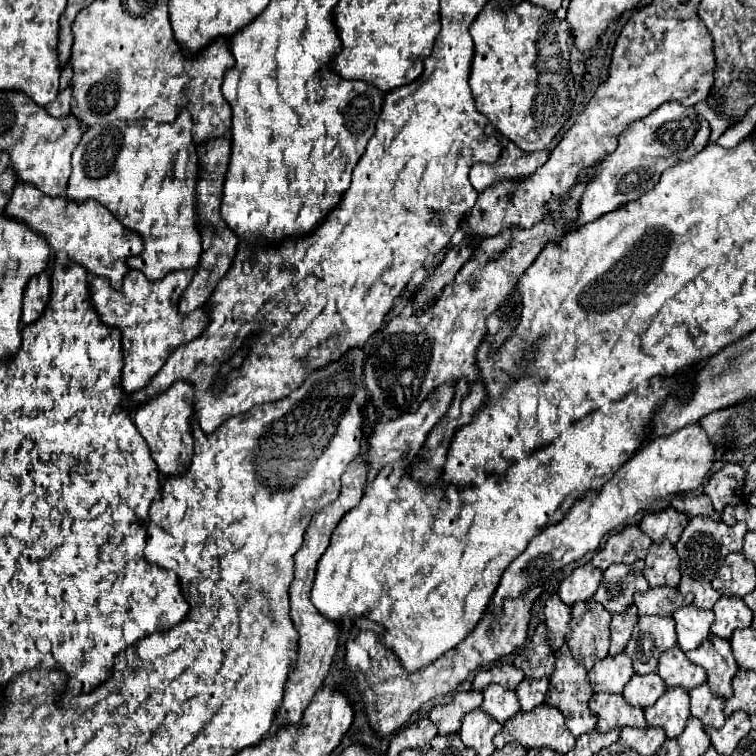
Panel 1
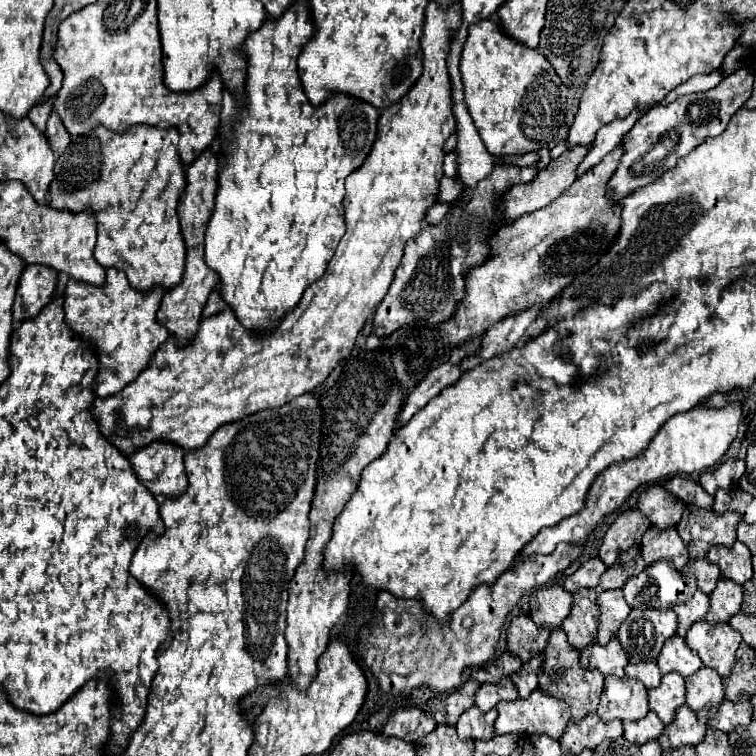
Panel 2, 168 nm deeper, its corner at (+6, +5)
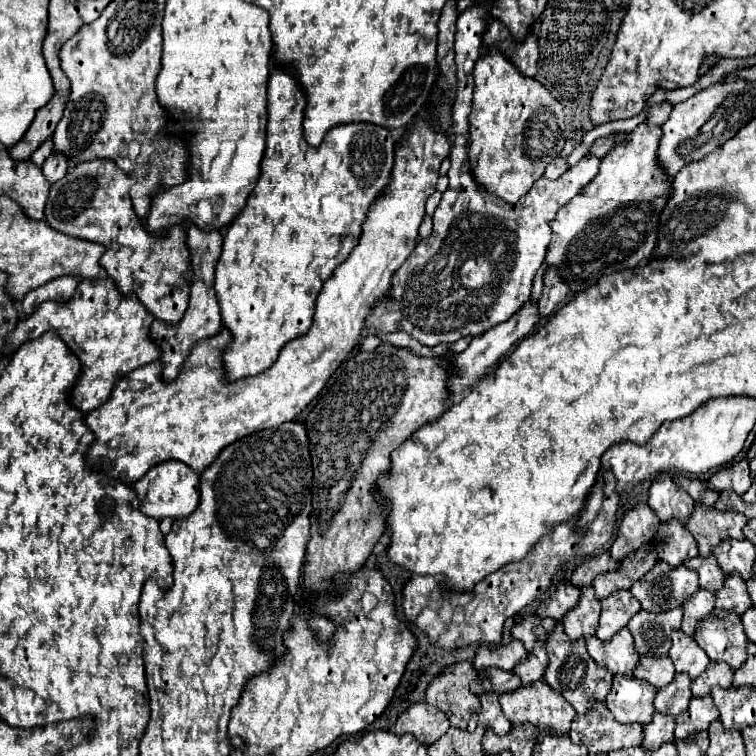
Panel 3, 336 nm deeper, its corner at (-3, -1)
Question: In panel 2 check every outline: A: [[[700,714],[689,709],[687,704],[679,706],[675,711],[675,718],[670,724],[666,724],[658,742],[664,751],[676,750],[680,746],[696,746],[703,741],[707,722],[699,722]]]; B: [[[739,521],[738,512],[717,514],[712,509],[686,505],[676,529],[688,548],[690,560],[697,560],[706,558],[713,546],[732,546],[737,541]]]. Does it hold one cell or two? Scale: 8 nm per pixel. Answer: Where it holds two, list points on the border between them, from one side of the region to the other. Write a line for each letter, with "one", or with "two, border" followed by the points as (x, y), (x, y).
A: one
B: one

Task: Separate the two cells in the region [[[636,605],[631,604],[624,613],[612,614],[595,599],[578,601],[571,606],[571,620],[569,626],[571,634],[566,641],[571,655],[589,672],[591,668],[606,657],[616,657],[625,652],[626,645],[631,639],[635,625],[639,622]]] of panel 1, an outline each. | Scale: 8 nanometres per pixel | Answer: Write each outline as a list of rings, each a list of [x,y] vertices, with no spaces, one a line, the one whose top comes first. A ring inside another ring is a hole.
[[[593,598],[571,606],[571,634],[566,645],[587,672],[595,663],[608,657],[611,620],[612,613]]]
[[[631,604],[624,613],[612,614],[610,625],[609,657],[616,657],[625,652],[626,645],[631,639],[635,625],[639,622],[636,605]]]

